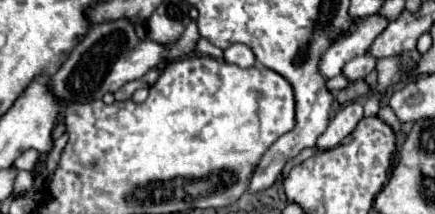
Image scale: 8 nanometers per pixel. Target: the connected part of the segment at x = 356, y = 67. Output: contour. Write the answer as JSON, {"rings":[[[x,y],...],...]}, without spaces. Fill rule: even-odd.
{"rings":[[[358,55],[354,57],[352,61],[348,61],[342,69],[342,75],[348,77],[350,81],[358,81],[358,79],[364,79],[370,71],[374,71],[376,67],[376,59],[370,57],[370,55]]]}

